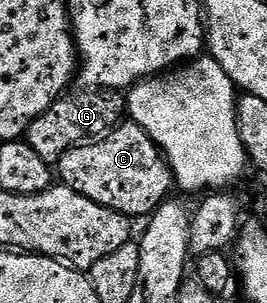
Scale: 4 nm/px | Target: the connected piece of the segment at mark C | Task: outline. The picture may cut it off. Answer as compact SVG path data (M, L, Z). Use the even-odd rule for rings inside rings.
M122 122L111 135L99 142L67 150L63 158L57 160L55 172L60 183L66 188L75 190L75 194L83 194L83 198L91 198L91 202L130 218L152 216L160 204L170 199L172 192L169 191L174 191L175 188L173 171L169 168L169 162L161 149L147 134L147 130L132 122Z

